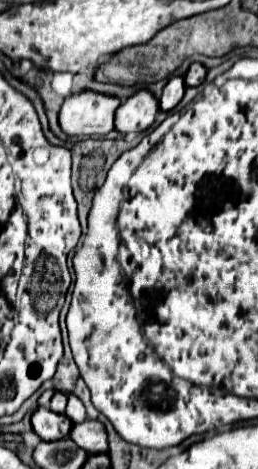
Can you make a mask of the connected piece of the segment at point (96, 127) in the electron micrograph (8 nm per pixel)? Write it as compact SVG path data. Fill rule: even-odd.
M81 92L75 96L67 96L61 112L59 112L59 126L67 136L105 136L107 132L113 130L113 116L119 106L119 98L113 96L103 96L95 92Z

